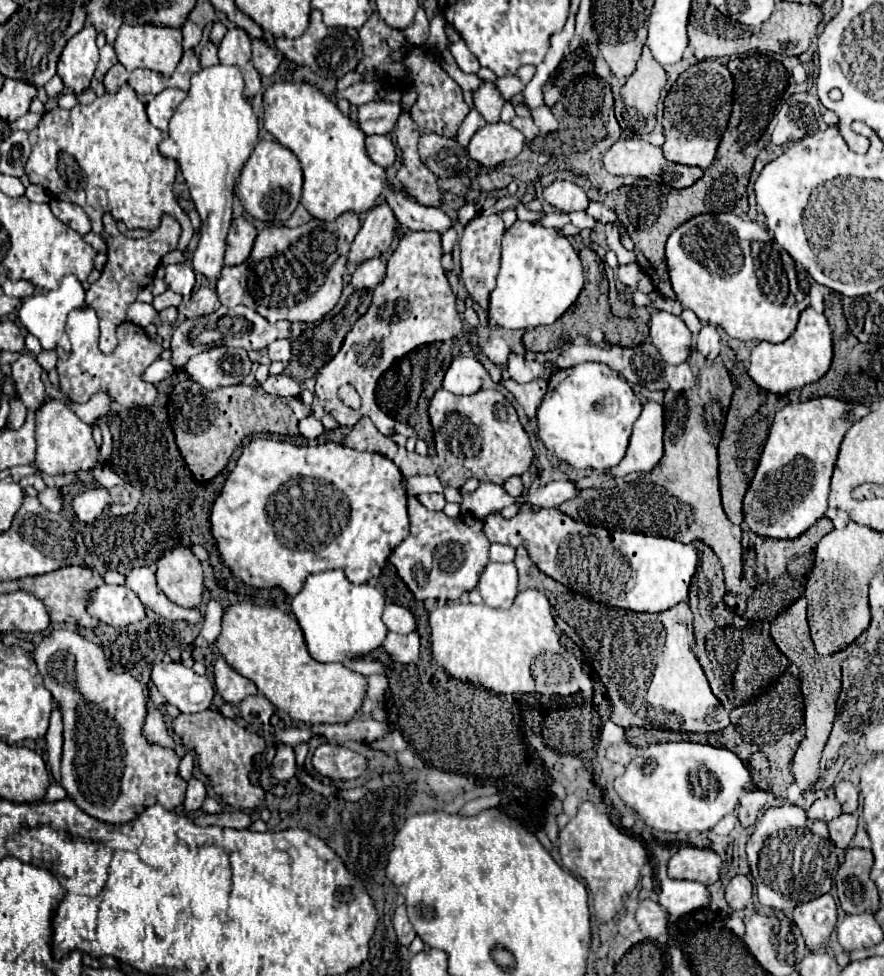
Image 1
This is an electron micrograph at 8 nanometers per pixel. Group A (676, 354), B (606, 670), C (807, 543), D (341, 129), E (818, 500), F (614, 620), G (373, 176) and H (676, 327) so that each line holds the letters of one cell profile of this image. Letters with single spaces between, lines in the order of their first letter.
A H
B F
C
D G
E

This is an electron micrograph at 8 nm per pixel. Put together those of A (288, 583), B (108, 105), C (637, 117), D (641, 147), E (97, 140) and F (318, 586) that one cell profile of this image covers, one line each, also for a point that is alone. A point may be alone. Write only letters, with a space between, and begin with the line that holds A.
A
B E
C
D
F

